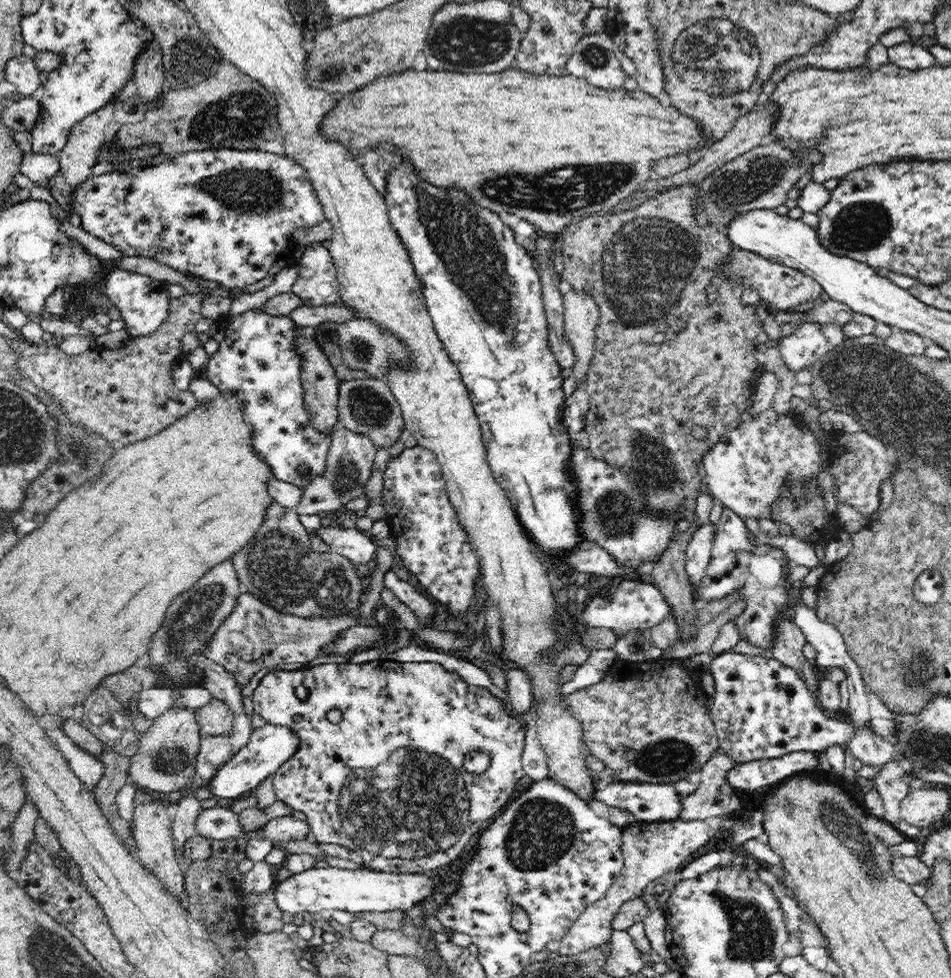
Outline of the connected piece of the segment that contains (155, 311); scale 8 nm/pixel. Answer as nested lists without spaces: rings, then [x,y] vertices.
[[[114,268],[107,278],[104,292],[110,304],[122,312],[122,317],[126,317],[126,330],[129,336],[134,336],[152,332],[164,320],[170,304],[170,297],[166,292],[167,286],[168,283],[154,280],[143,274]]]

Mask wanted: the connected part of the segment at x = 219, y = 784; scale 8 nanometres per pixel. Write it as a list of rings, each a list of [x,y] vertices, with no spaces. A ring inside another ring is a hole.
[[[266,723],[260,728],[253,729],[250,742],[220,768],[216,778],[210,781],[212,792],[218,798],[238,799],[255,791],[264,780],[272,778],[290,758],[302,750],[303,738],[296,727],[284,724]]]

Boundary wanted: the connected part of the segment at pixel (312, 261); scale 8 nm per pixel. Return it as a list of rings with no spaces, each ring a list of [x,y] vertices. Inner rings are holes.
[[[314,240],[314,242],[304,245],[302,254],[291,265],[296,270],[296,280],[294,280],[291,290],[300,295],[300,297],[304,297],[306,304],[323,305],[341,301],[340,281],[338,281],[334,259],[330,254],[330,249],[324,246],[324,241]]]

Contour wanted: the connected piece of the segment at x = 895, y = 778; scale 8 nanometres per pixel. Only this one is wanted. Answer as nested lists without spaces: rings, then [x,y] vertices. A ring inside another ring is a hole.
[[[888,761],[874,782],[883,802],[882,818],[897,826],[900,820],[902,800],[910,789],[908,778],[904,775],[902,767],[898,766],[898,762]]]

